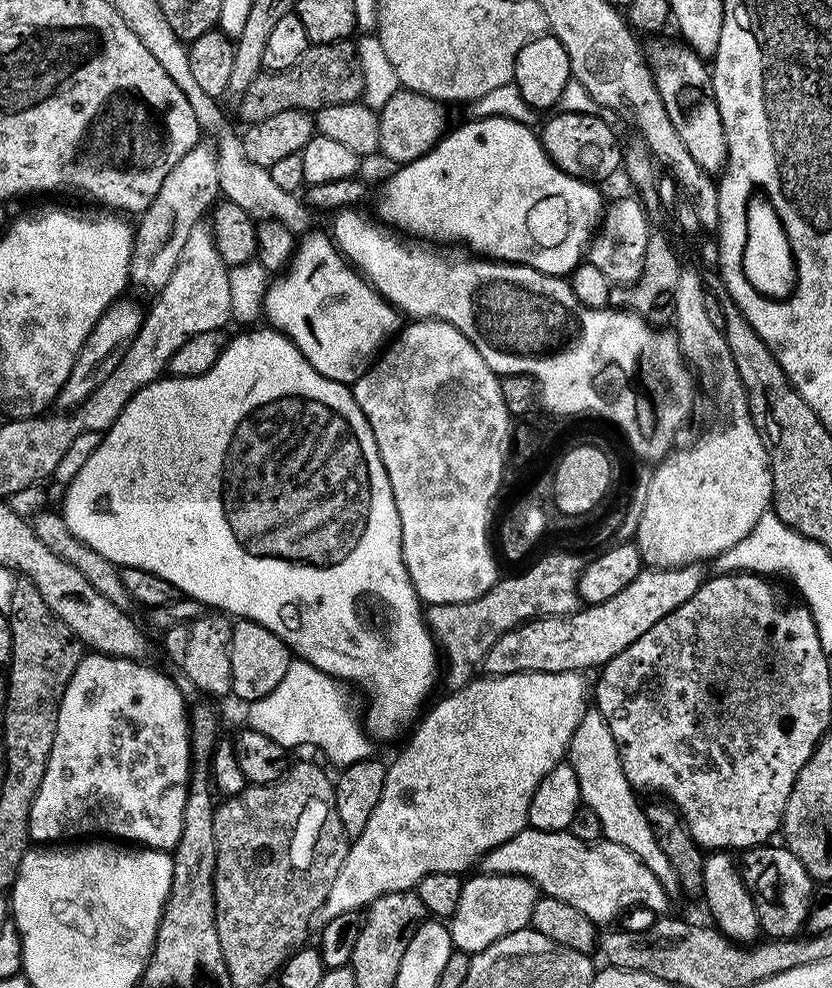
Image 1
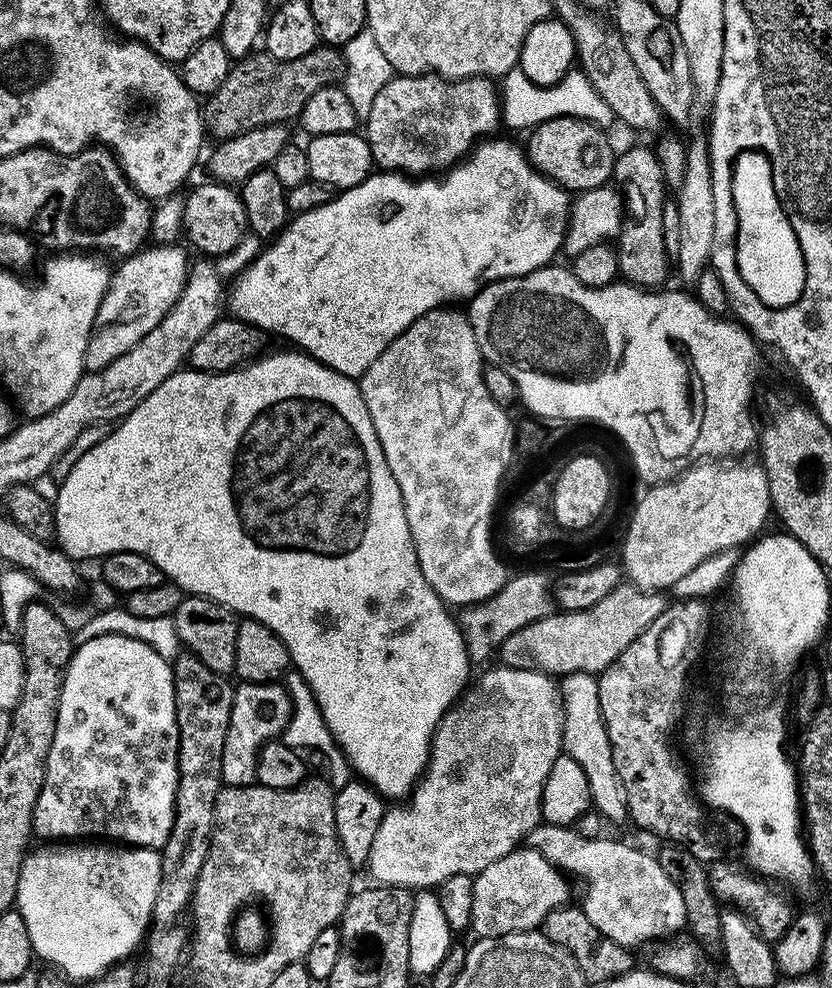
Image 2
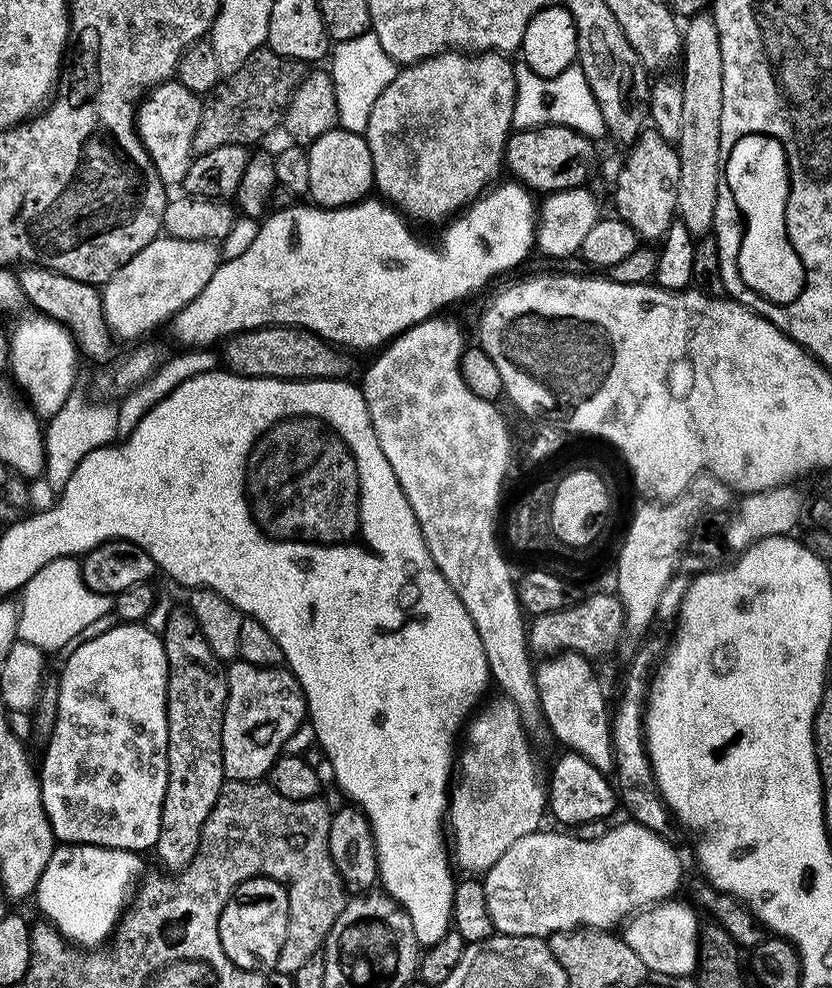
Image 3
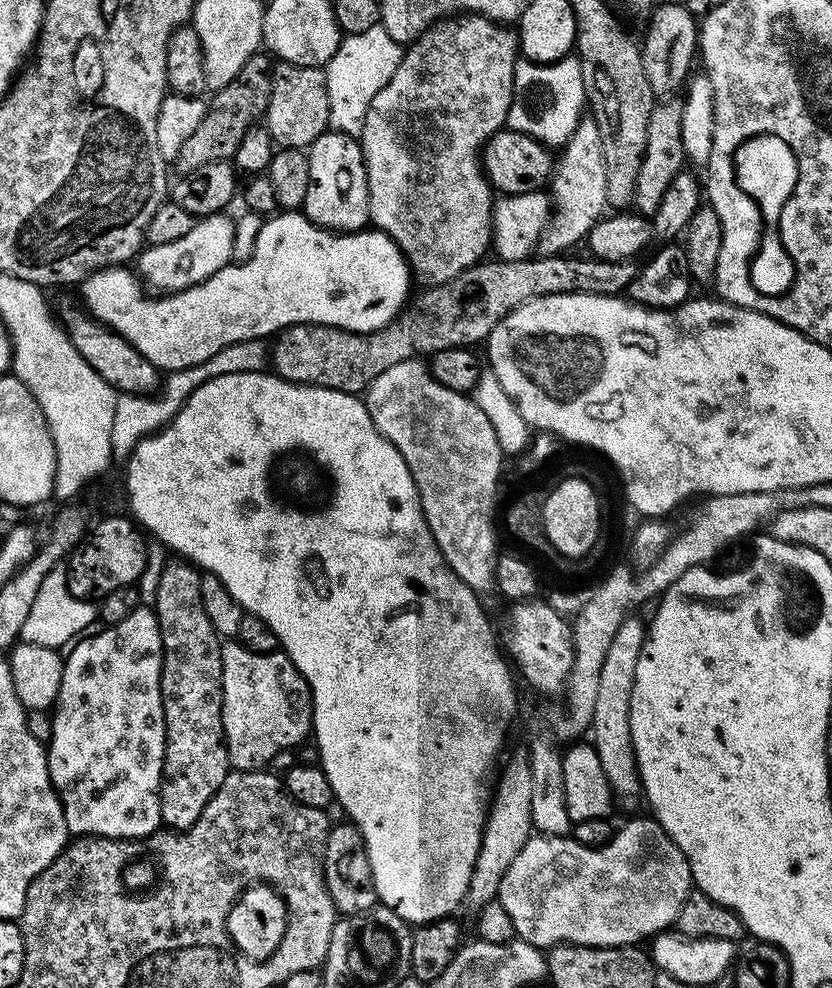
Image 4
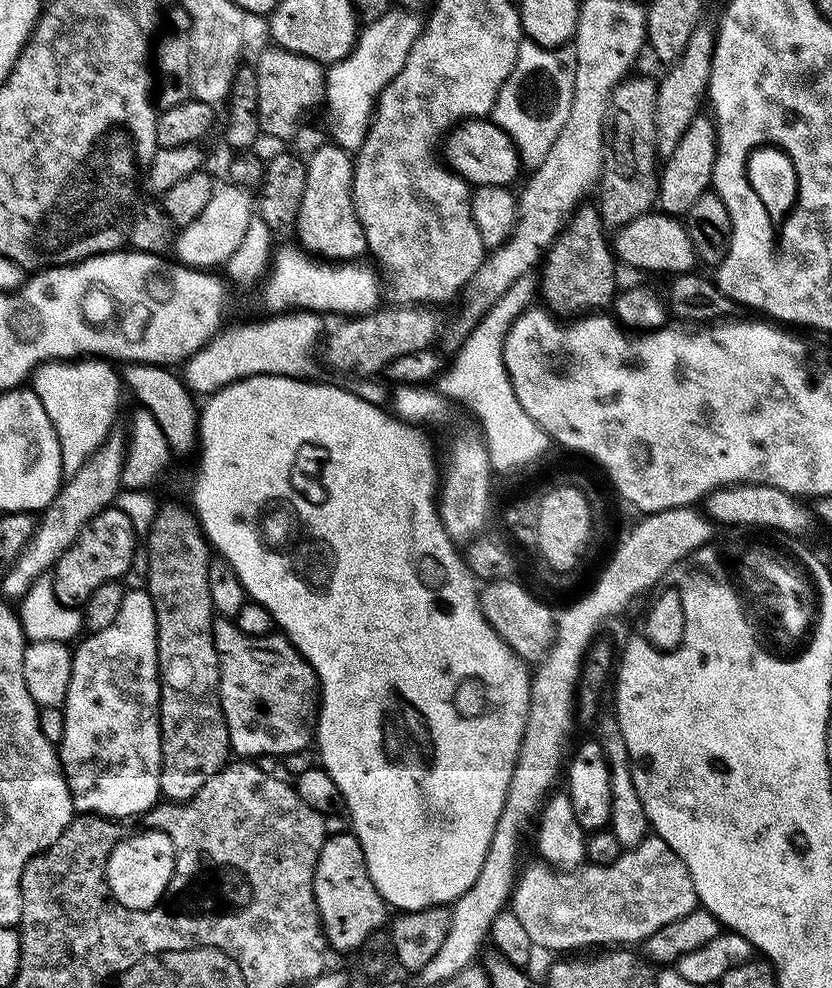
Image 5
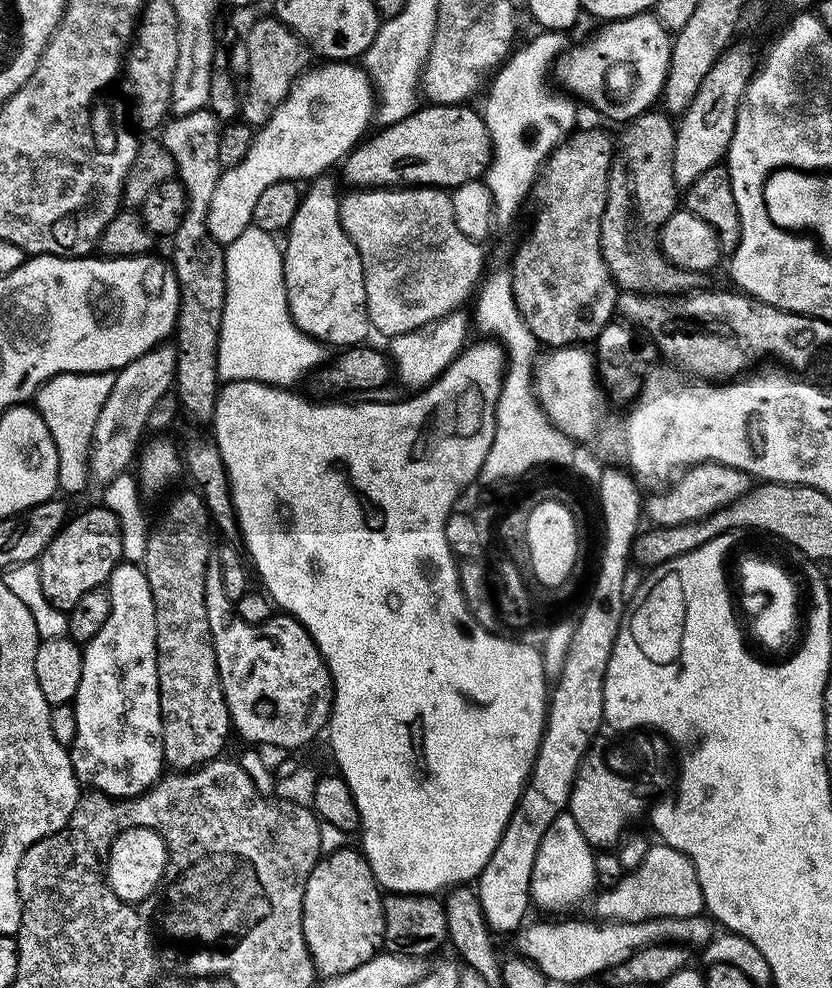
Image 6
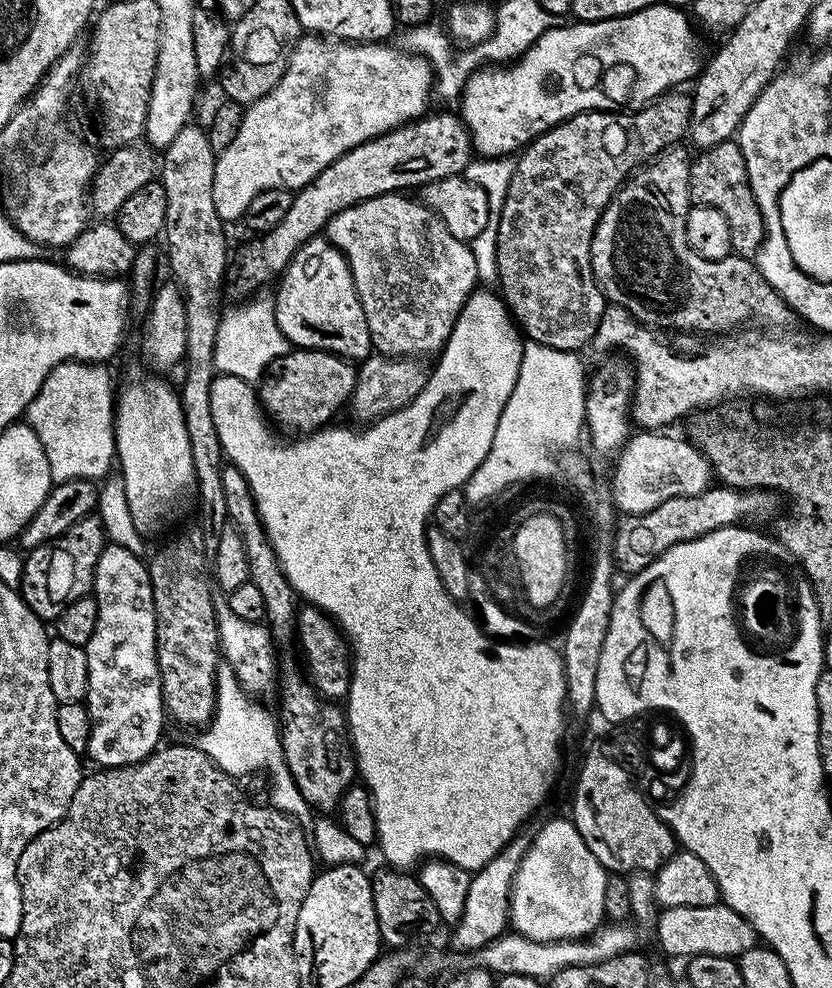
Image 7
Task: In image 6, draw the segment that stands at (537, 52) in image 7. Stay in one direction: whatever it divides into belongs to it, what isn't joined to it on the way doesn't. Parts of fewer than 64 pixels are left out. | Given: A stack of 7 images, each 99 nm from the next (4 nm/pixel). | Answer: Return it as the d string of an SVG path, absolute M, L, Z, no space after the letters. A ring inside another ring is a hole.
M652 14L627 16L625 20L605 23L601 28L604 29L596 36L590 37L585 44L580 44L577 48L569 47L563 53L558 64L560 80L569 88L564 87L577 101L589 100L602 115L609 116L612 120L620 120L619 122L627 122L634 119L635 116L641 116L643 112L649 111L655 105L652 103L655 100L657 103L661 99L670 66L672 36Z

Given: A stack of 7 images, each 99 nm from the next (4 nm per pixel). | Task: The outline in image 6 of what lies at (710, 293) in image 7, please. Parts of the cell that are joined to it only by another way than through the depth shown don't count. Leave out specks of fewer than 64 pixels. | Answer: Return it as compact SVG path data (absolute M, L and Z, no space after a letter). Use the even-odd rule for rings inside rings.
M649 110L623 125L624 133L614 148L612 165L608 171L608 197L600 227L602 258L612 275L617 289L625 292L642 292L646 296L674 296L687 294L697 287L697 273L687 272L674 266L660 250L660 227L678 210L678 187L674 178L674 142L676 124L664 110Z

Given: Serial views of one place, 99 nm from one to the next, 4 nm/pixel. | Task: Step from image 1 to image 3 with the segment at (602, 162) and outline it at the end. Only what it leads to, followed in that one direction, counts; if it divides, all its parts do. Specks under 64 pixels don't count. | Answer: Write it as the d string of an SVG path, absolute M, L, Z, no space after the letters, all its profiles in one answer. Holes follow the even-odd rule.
M546 124L513 131L504 147L503 167L512 171L511 179L536 194L551 194L582 188L589 183L596 168L597 146L577 129Z

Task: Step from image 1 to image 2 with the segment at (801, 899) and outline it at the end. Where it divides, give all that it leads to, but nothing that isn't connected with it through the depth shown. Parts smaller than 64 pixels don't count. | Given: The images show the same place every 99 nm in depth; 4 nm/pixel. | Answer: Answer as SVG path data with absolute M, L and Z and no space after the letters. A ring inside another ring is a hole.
M727 858L714 861L707 865L707 869L710 890L714 890L716 899L720 901L721 905L731 906L735 911L744 913L756 927L762 939L775 942L782 938L782 934L786 934L786 930L792 925L794 911L792 912L792 904L788 901L787 894L789 895L789 893L779 883L773 882L747 867L739 868L734 861L727 860Z

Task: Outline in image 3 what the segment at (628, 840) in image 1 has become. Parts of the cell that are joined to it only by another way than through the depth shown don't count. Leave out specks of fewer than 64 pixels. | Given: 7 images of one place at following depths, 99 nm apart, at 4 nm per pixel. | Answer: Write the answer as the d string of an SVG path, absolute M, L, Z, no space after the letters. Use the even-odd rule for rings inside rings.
M561 652L560 655L544 658L535 665L536 685L540 695L540 714L543 723L548 723L552 736L570 752L576 752L582 758L589 760L598 770L608 774L613 771L614 757L612 755L612 721L610 719L610 700L604 697L604 688L598 677L592 673L593 661L577 652Z

